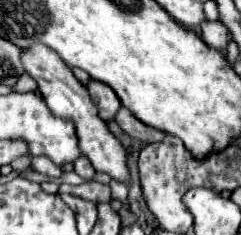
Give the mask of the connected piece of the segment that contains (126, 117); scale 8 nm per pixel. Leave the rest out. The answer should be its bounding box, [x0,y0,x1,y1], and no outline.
[114,108,166,142]

